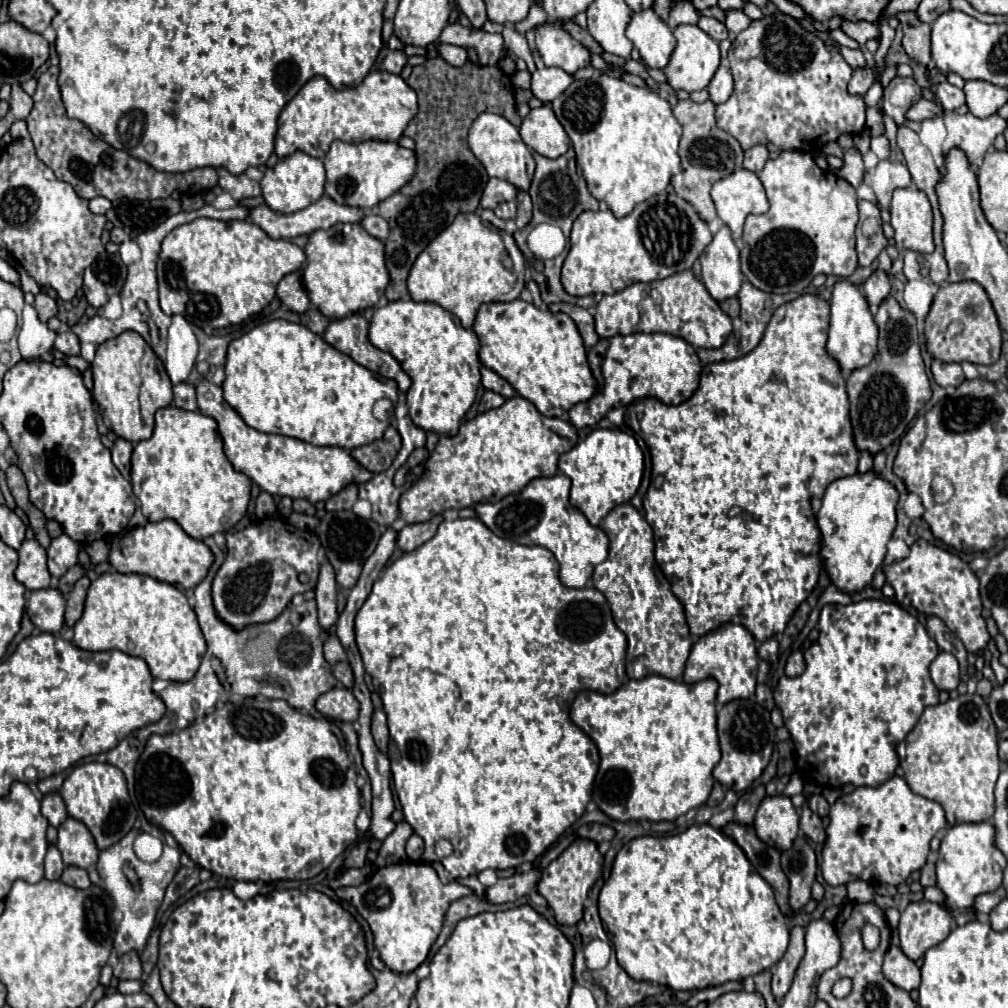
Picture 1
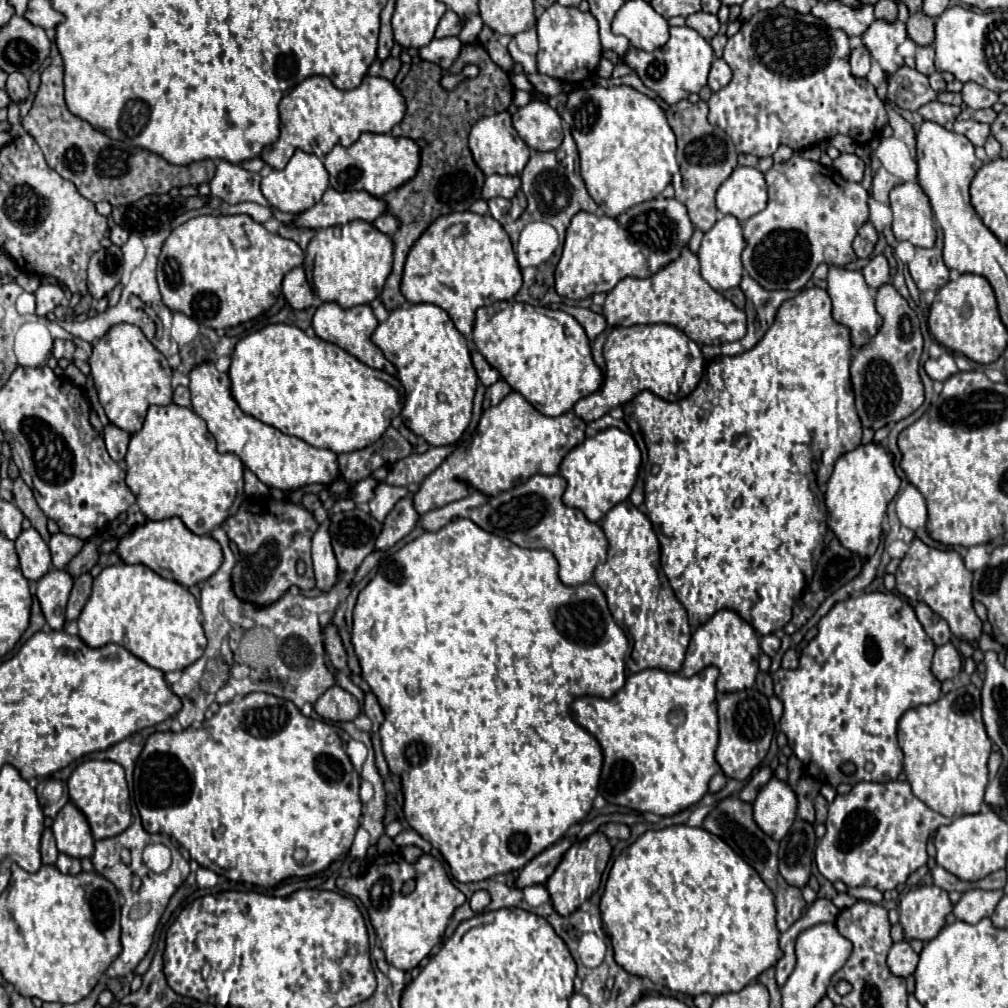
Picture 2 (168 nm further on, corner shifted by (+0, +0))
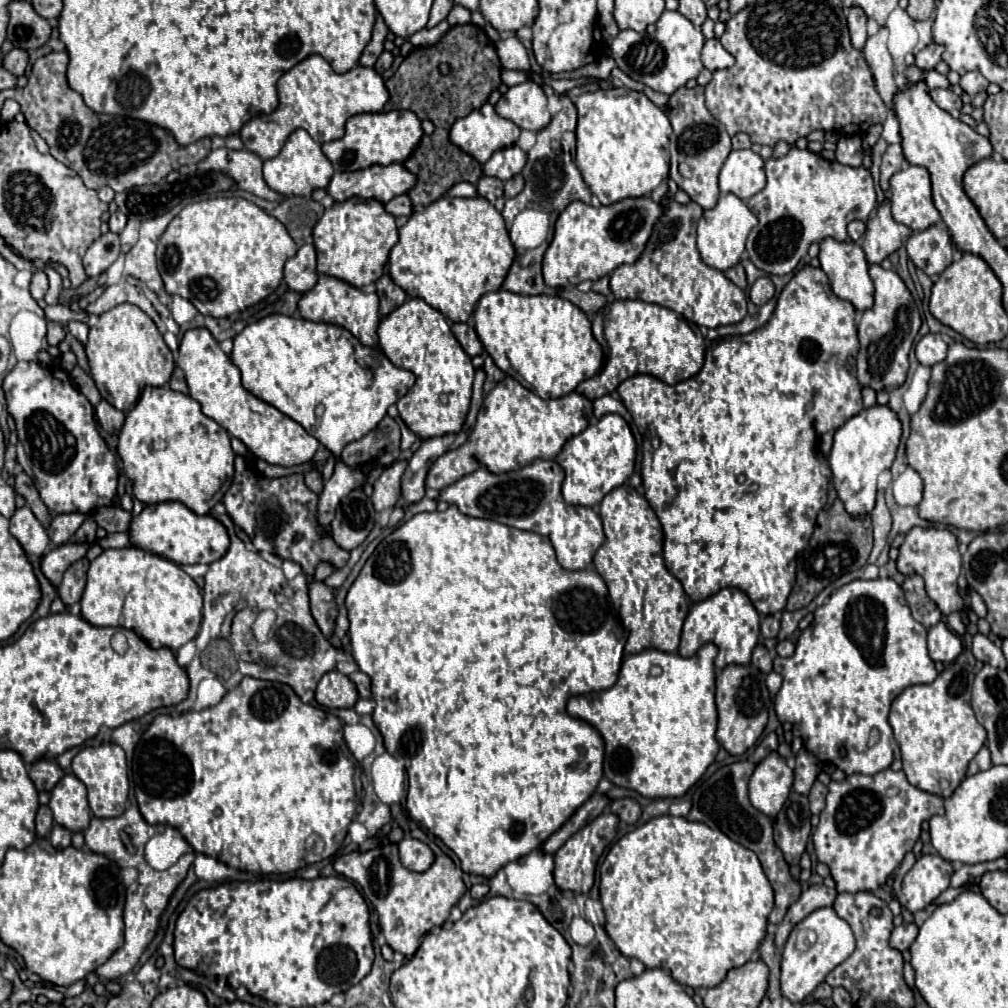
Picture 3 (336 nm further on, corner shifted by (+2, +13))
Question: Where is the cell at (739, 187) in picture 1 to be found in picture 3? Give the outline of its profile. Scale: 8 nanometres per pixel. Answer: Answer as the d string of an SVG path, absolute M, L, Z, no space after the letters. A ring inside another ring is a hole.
M752 149L732 151L720 171L720 191L734 193L742 201L762 191L766 185L764 161Z

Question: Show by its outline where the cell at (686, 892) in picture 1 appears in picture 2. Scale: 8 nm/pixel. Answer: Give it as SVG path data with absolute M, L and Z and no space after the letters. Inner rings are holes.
M670 826L664 830L646 830L632 846L628 846L612 864L612 870L606 880L606 888L600 900L600 914L602 922L606 926L608 938L614 948L616 962L630 974L640 978L650 978L654 984L666 986L674 992L684 992L690 996L698 996L702 992L708 992L712 996L726 994L726 992L738 992L744 986L748 986L752 980L756 980L764 970L772 968L780 960L780 932L776 930L776 908L774 908L774 894L768 890L768 886L762 882L758 872L748 866L722 838L710 834L704 828L692 828L692 826Z

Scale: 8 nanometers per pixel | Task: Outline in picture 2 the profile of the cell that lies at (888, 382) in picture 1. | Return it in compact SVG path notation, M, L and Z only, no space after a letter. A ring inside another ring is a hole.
M884 284L876 294L876 312L882 316L882 326L878 334L872 338L870 344L860 348L850 364L850 376L852 376L852 390L856 396L856 412L864 428L884 428L892 422L900 422L912 412L916 412L924 402L924 386L918 374L920 366L920 354L922 354L922 334L920 334L920 322L916 312L908 306L908 302L896 292L892 284Z

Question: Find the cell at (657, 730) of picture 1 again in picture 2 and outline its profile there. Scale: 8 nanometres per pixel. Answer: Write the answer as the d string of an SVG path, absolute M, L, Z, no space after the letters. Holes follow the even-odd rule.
M708 666L692 678L648 668L632 674L624 688L612 698L580 696L574 700L574 722L598 740L604 754L598 794L602 794L606 802L638 812L652 812L656 816L674 816L696 804L708 792L710 778L720 772L714 760L719 740L716 678L716 666Z

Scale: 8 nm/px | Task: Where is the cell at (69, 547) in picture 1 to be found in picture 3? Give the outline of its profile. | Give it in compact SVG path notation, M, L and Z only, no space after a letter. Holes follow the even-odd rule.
M62 513L62 515L56 515L52 525L48 527L48 537L54 545L64 545L68 543L76 529L82 525L82 521L86 519L88 515L84 513Z

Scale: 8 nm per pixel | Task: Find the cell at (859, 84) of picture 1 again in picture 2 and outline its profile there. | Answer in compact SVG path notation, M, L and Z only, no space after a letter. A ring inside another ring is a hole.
M854 50L850 56L850 66L852 66L852 76L854 78L866 78L870 72L872 58L868 50Z

